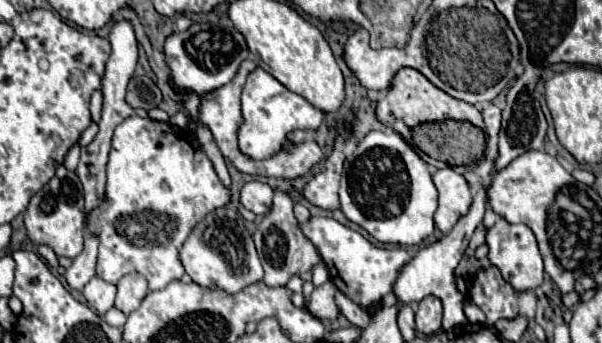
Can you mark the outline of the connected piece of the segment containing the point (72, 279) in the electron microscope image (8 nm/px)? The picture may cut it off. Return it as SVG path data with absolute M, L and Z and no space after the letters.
M85 230L85 250L73 260L73 264L71 264L71 266L67 268L67 272L65 272L67 284L69 284L73 290L81 290L81 288L95 276L97 246L99 246L97 234Z

